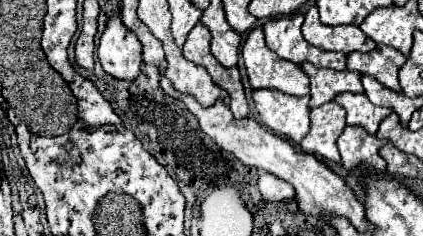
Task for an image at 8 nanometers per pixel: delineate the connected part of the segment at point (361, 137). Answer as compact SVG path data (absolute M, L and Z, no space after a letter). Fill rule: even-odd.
M346 126L344 132L336 140L342 164L344 168L352 170L360 164L366 164L374 172L386 170L384 158L378 154L378 150L384 146L384 142L372 134L366 132L362 126Z

